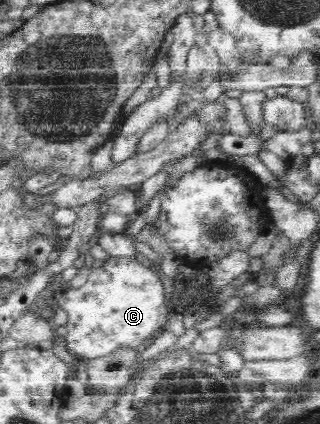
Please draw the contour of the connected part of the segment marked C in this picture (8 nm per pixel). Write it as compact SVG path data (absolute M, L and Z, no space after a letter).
M106 256L102 267L92 269L80 288L62 289L56 307L64 309L69 317L66 335L60 341L80 361L108 355L120 345L142 347L156 331L168 325L171 308L156 272L134 258L110 256Z

